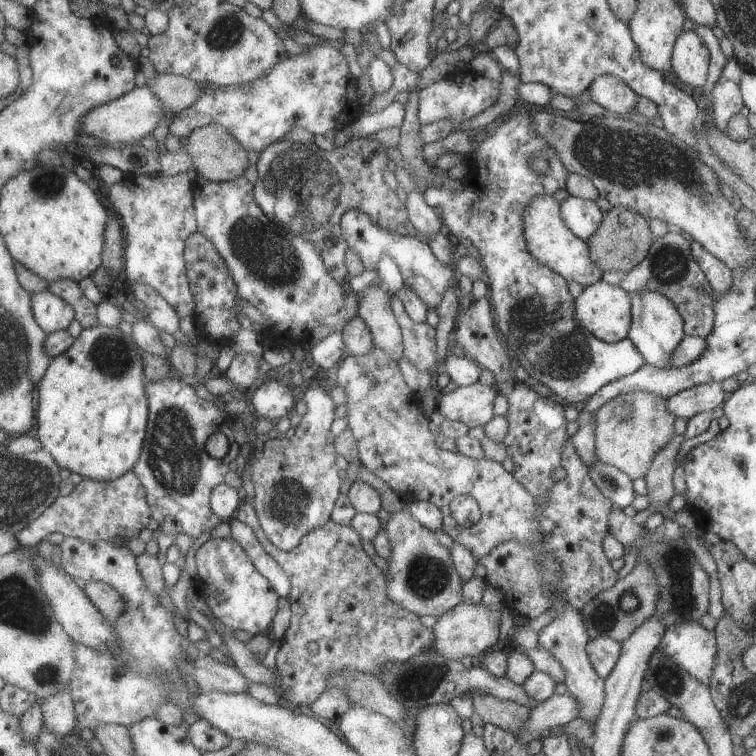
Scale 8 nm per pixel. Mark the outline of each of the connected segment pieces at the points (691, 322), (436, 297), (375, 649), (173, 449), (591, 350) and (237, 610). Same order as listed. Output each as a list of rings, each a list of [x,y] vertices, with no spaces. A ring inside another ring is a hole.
[[[671,229],[664,236],[653,237],[653,242],[649,244],[649,250],[647,250],[647,256],[635,268],[628,272],[607,270],[601,274],[600,280],[617,286],[628,294],[639,294],[643,290],[659,292],[680,314],[683,319],[683,332],[686,336],[705,339],[714,323],[714,293],[703,272],[694,262],[689,244],[690,240],[680,231]]]
[[[351,210],[342,219],[343,235],[346,236],[350,249],[355,250],[365,264],[366,269],[378,269],[383,254],[391,254],[401,268],[406,286],[413,288],[425,302],[428,308],[434,310],[443,298],[445,288],[453,288],[458,283],[458,273],[452,267],[442,264],[433,254],[433,245],[416,238],[402,236],[379,226],[370,214],[363,210]]]
[[[244,499],[235,518],[253,528],[264,550],[279,562],[293,582],[291,596],[287,599],[292,618],[278,654],[281,679],[277,690],[282,703],[307,709],[326,691],[331,673],[349,669],[378,676],[390,662],[412,661],[418,654],[434,651],[433,630],[423,626],[418,614],[407,610],[386,593],[389,587],[385,572],[365,552],[362,536],[353,525],[342,525],[331,518],[326,525],[307,533],[295,550],[283,551],[265,533],[252,500]]]
[[[173,370],[171,375],[157,381],[146,380],[146,394],[150,400],[150,422],[148,423],[147,439],[142,451],[142,458],[133,472],[138,475],[146,488],[147,503],[151,508],[152,518],[162,533],[175,536],[186,533],[190,538],[199,537],[203,532],[211,531],[223,520],[212,510],[212,495],[220,485],[227,484],[241,490],[243,478],[231,472],[233,460],[245,452],[244,447],[235,442],[233,424],[239,419],[225,410],[223,400],[208,402],[201,400],[195,392],[193,380],[187,380]],[[223,433],[229,441],[228,453],[222,459],[215,459],[207,452],[207,442],[213,434]]]
[[[522,106],[511,109],[503,117],[495,119],[490,129],[486,130],[484,139],[473,144],[473,151],[468,156],[467,174],[460,180],[462,190],[449,190],[431,186],[426,190],[425,200],[431,207],[439,206],[444,232],[454,242],[469,240],[477,249],[480,263],[484,268],[484,280],[487,283],[489,302],[493,308],[494,323],[501,334],[509,353],[514,354],[518,363],[528,372],[529,382],[547,386],[555,397],[575,404],[583,402],[595,394],[599,388],[618,378],[635,372],[643,363],[643,357],[627,338],[616,343],[606,343],[595,339],[574,318],[574,300],[568,292],[565,278],[551,272],[547,266],[541,266],[525,246],[523,238],[523,208],[535,196],[552,196],[558,189],[565,188],[567,170],[555,154],[555,150],[531,130],[532,108]],[[533,156],[543,156],[547,164],[547,172],[537,174],[529,160]]]
[[[232,537],[209,539],[196,552],[198,573],[194,584],[203,593],[215,616],[233,630],[243,630],[250,634],[270,631],[271,622],[279,610],[279,594],[271,580],[257,570],[250,555]]]

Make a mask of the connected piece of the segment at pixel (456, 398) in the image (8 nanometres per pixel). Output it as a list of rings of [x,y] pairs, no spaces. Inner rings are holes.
[[[475,381],[440,395],[435,402],[435,409],[444,419],[462,422],[468,428],[483,426],[495,415],[493,404],[496,394],[494,386]]]

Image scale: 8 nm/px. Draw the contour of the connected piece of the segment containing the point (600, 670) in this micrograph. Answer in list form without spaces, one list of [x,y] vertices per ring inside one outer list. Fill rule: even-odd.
[[[595,637],[587,641],[585,652],[589,664],[599,678],[604,679],[614,667],[620,653],[621,643],[612,638]]]

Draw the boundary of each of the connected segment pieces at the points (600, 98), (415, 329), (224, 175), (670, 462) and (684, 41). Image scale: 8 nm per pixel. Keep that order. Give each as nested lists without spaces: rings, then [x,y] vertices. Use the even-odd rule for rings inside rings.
[[[609,74],[595,76],[595,79],[589,84],[587,90],[588,100],[598,103],[600,107],[611,114],[618,114],[619,119],[622,116],[637,112],[637,96],[625,85]]]
[[[392,298],[392,300],[393,310],[402,326],[406,344],[405,357],[417,369],[430,371],[437,358],[435,355],[435,331],[427,322],[415,322],[399,298]]]
[[[217,124],[193,130],[193,134],[186,140],[185,147],[193,158],[198,175],[205,176],[211,182],[231,181],[241,176],[244,177],[250,166],[251,159],[249,159],[247,150],[243,150],[243,146],[239,146],[239,142],[229,134],[229,130],[225,130],[223,126]]]
[[[673,436],[666,445],[655,454],[650,462],[643,478],[646,484],[649,506],[661,506],[667,504],[674,495],[671,474],[675,468],[675,456],[679,444],[683,442],[683,436]]]
[[[681,32],[671,56],[671,72],[693,88],[702,88],[710,62],[709,50],[695,32]]]

